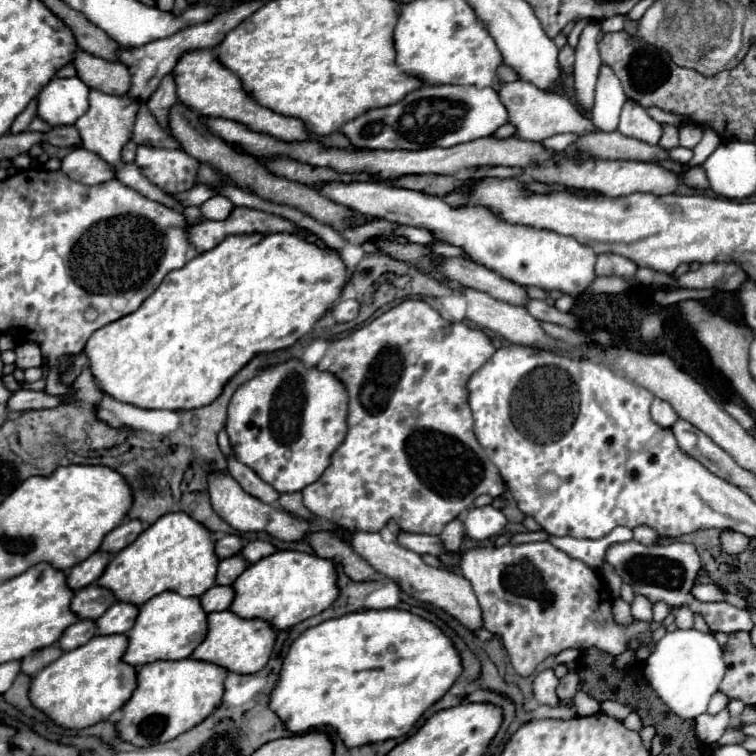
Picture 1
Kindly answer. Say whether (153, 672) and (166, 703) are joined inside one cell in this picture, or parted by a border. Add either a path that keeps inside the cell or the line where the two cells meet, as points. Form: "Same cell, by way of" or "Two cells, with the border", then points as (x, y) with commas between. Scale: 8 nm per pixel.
Same cell, by way of (160, 707)

